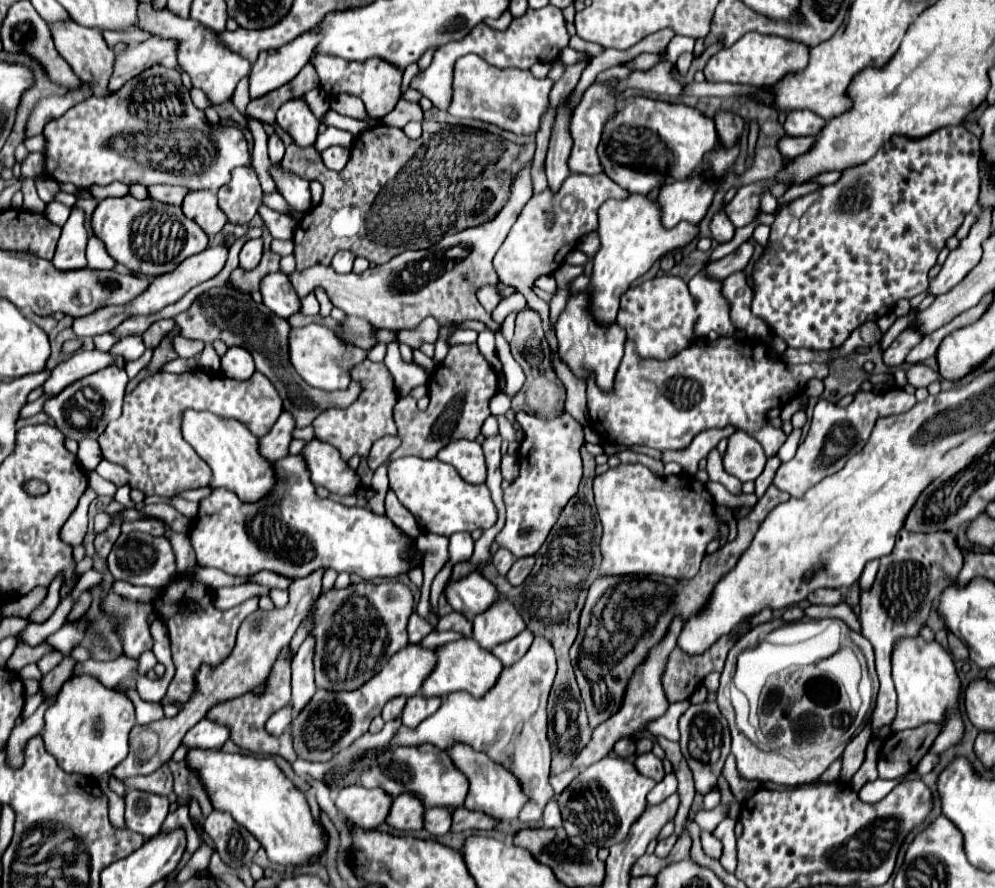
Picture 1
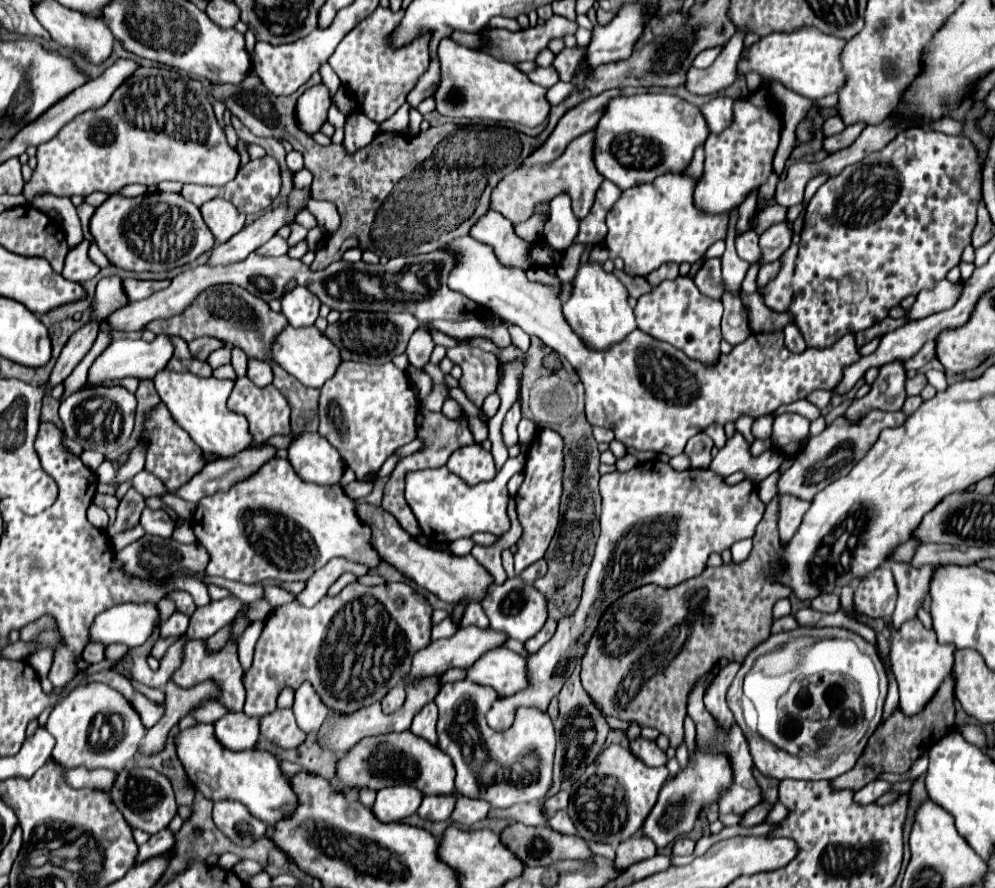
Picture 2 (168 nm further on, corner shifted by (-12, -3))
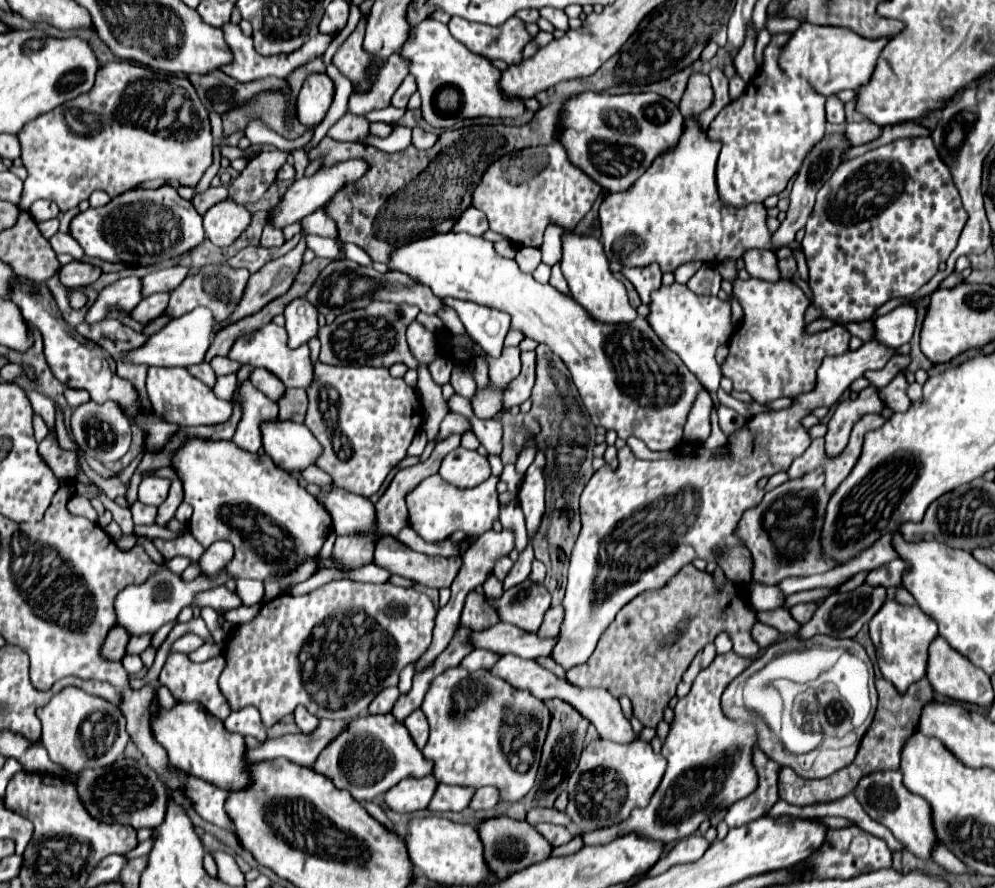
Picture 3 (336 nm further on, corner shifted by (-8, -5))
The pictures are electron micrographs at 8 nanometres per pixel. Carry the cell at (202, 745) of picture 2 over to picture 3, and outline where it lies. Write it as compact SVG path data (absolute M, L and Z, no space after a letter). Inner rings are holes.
M176 702L170 710L158 704L150 720L150 730L154 738L164 746L170 762L176 768L212 782L222 790L240 790L248 786L248 764L242 758L244 738L240 734L224 730L224 724L208 714L208 710L204 710L204 706L200 706L198 702Z

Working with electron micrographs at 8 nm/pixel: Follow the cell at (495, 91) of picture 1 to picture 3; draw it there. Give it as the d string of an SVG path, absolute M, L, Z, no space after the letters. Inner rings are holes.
M434 18L416 24L400 56L410 62L408 70L416 78L422 96L422 116L432 128L452 128L460 118L476 116L518 116L524 112L524 102L502 96L498 88L500 70L480 54L470 52L464 44L452 38L448 26Z

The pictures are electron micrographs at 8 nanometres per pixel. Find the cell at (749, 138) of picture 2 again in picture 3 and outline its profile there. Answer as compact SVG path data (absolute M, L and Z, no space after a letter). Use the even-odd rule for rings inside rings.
M788 34L772 36L770 44L764 48L764 64L748 82L744 94L732 100L728 106L724 106L708 128L708 136L722 142L722 152L718 158L718 168L716 168L716 182L718 182L718 192L724 204L730 204L730 206L760 204L768 196L780 194L786 188L788 180L798 172L806 152L824 136L826 98L822 94L816 94L808 86L808 82L804 82L804 78L790 76L780 70L780 66L776 64L776 50L780 50L784 42L788 42Z

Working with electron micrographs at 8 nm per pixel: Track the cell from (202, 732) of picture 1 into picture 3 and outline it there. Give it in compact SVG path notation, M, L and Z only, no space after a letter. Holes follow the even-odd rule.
M248 706L248 708L242 708L238 712L232 712L224 720L224 726L230 732L238 732L242 736L254 736L260 742L266 738L266 728L264 728L264 724L260 720L260 712L254 706Z

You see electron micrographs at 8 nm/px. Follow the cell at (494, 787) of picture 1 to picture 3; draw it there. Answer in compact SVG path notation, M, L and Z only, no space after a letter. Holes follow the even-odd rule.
M454 666L450 670L444 670L444 674L436 676L432 686L428 688L428 694L424 696L420 710L426 714L430 724L430 740L422 748L422 754L426 760L434 762L432 774L438 778L438 782L474 786L474 788L496 786L500 790L502 800L510 802L520 800L534 786L540 758L538 752L548 732L550 712L546 704L534 698L528 690L516 690L508 686L508 682L502 682L502 678L496 678L492 670L486 668L468 672L462 666ZM506 708L510 708L514 716L528 714L528 718L534 718L538 722L536 760L524 774L510 768L510 762L502 752L502 742L494 746L488 746L486 742L486 730L500 732L502 722L506 718Z

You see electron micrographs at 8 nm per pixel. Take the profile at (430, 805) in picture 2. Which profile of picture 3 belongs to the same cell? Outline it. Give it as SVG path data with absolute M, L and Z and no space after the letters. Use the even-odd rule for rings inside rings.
M438 784L436 794L430 802L430 810L432 812L462 812L464 808L468 808L468 802L472 800L472 794L476 792L476 788L472 786L450 786L450 784Z

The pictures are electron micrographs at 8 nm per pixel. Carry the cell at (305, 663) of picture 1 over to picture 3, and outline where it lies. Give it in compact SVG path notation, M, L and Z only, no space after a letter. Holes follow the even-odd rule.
M302 706L296 708L294 720L296 720L296 724L298 724L298 728L300 728L302 734L312 734L312 730L316 730L316 726L318 726L318 722L320 722L320 720L316 720L308 710L304 710Z

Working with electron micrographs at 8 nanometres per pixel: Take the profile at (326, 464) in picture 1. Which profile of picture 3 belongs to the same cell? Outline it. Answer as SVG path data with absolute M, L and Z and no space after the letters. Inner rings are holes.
M270 420L262 422L260 432L266 454L286 472L300 472L312 466L322 452L322 446L304 424Z

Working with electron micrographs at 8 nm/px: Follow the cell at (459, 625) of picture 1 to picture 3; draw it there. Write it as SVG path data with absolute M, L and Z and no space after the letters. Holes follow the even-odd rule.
M472 590L466 596L460 622L464 626L468 626L470 630L486 630L488 626L494 626L496 622L500 622L500 618L496 618L496 612L486 602L486 598L482 594L478 594L478 592Z

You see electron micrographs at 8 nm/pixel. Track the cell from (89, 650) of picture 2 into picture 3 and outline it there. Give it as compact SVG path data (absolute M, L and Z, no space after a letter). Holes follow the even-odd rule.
M114 626L110 630L110 634L106 636L102 656L110 658L110 660L122 660L126 646L128 646L128 640L130 640L130 634L124 630L124 626Z

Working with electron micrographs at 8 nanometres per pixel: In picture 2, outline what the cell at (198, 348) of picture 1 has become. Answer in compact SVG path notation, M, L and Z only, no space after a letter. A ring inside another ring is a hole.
M218 348L218 350L214 350L210 356L208 356L208 364L212 366L212 368L218 368L218 366L222 366L222 364L228 364L230 362L230 348Z

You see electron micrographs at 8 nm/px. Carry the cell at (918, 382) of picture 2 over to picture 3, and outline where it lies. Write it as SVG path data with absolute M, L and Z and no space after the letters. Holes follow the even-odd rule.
M898 374L888 386L878 388L878 396L880 400L884 400L884 406L894 410L894 412L906 412L910 408L910 398L906 396L906 376Z

